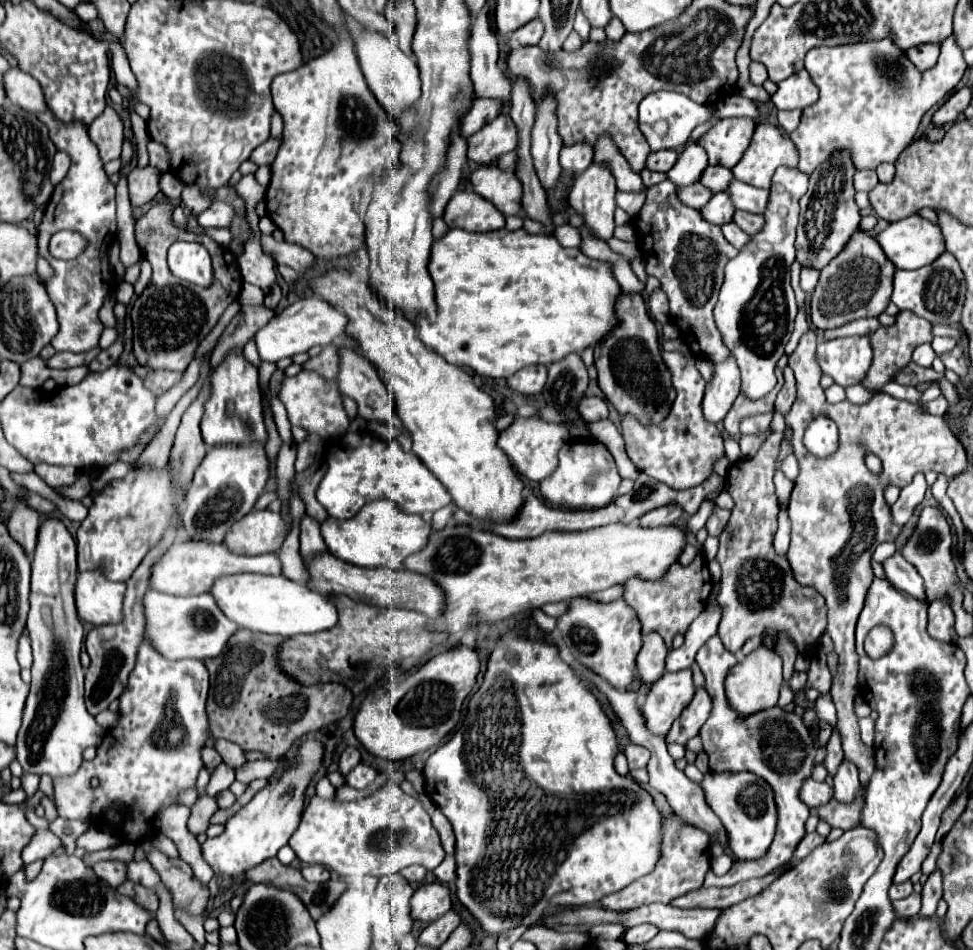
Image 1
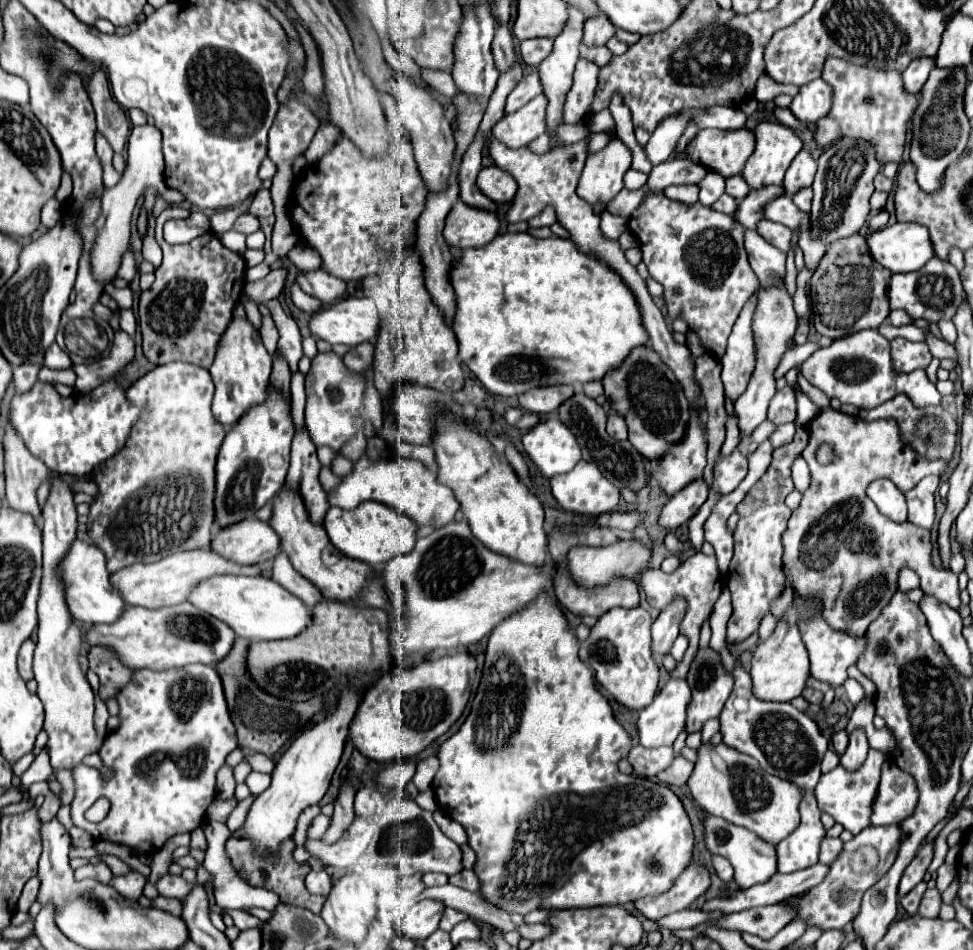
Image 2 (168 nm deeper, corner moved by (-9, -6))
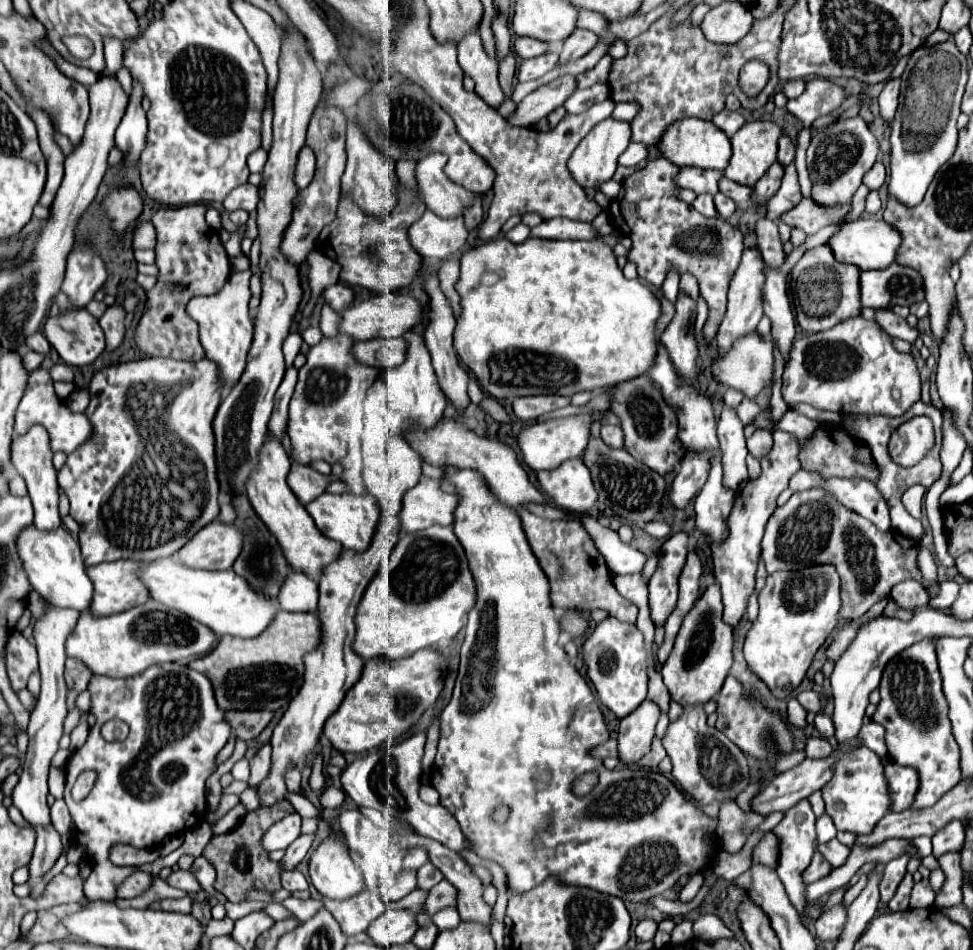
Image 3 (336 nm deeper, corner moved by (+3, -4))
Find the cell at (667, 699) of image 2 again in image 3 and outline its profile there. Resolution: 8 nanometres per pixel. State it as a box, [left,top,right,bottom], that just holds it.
[618,699,660,763]

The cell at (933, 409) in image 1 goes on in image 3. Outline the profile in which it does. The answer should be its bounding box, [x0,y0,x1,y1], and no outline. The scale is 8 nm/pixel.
[782,317,920,417]

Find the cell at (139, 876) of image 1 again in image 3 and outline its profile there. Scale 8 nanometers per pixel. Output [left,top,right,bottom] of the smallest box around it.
[166,869,200,893]

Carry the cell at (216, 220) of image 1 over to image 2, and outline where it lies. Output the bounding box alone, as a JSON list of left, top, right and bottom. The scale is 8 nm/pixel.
[234,215,260,235]

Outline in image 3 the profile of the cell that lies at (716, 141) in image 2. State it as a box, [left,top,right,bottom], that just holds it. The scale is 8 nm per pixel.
[660,119,732,171]

